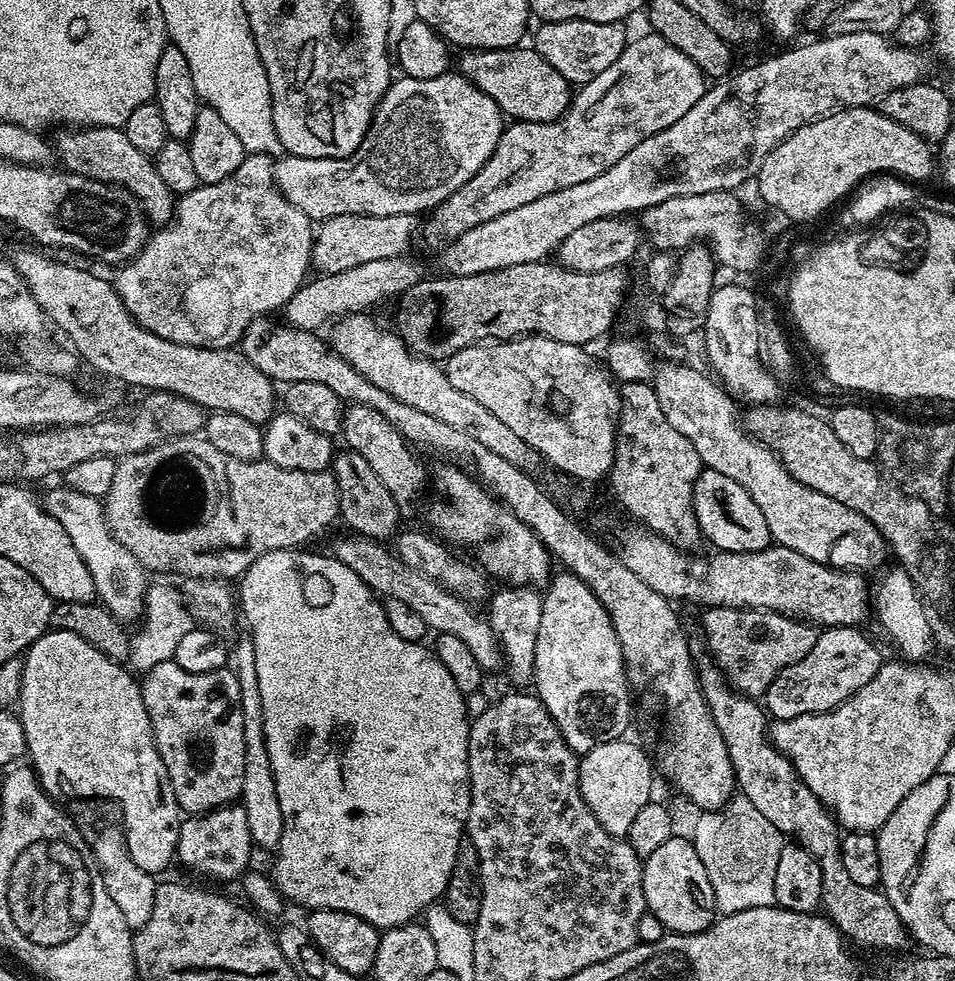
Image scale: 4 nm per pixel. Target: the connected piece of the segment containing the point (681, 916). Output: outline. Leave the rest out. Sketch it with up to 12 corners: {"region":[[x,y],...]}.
{"region":[[691,839],[643,857],[644,907],[672,934],[718,916]]}

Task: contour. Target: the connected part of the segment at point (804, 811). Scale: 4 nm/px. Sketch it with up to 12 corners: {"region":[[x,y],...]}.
{"region":[[715,663],[700,689],[739,795],[822,870],[853,945],[906,947],[880,888],[843,868],[832,813],[772,745],[770,720]]}

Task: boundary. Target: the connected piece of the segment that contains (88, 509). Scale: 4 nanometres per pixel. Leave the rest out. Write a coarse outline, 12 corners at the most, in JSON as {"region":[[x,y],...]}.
{"region":[[42,496],[66,530],[99,603],[139,621],[149,573],[113,538],[97,497]]}

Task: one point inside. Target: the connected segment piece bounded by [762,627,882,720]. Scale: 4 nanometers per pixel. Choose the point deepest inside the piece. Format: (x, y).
(843, 660)

